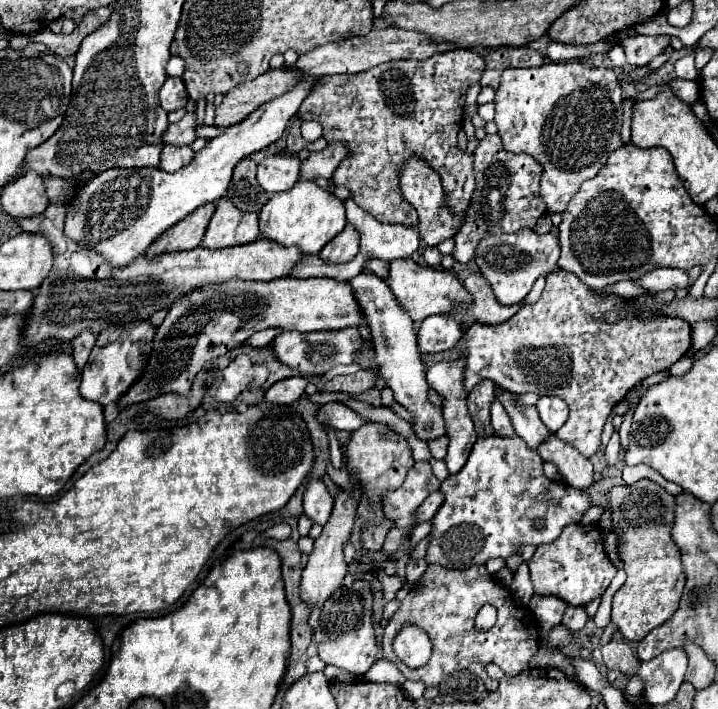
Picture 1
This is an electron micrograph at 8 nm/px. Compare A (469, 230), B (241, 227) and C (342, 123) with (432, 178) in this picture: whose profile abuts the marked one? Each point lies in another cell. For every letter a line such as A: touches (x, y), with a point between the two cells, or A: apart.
A: touches (461, 226)
B: apart
C: touches (440, 182)

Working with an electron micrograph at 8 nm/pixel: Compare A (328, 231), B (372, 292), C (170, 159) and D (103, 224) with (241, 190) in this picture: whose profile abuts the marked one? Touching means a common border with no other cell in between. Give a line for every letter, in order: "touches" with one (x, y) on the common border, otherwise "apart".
A: touches (264, 203)
B: apart
C: apart
D: touches (231, 174)

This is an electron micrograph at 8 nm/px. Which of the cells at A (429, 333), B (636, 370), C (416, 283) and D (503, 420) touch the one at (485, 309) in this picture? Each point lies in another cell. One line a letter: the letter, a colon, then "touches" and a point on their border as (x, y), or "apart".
A: touches (454, 320)
B: touches (501, 322)
C: touches (464, 301)
D: apart

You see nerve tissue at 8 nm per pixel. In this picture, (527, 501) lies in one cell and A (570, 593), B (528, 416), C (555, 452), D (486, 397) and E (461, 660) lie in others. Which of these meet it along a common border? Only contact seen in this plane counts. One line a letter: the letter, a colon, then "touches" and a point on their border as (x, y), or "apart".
A: touches (558, 535)
B: touches (526, 443)
C: touches (573, 486)
D: touches (485, 436)
E: touches (455, 568)

